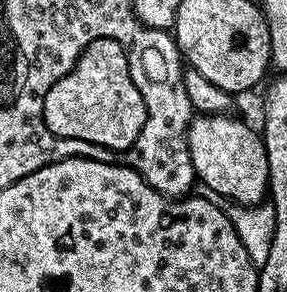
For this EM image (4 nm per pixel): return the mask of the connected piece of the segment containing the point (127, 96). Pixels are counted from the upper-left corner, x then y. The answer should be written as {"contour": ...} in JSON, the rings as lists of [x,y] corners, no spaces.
{"contour":[[[114,39],[102,42],[104,50],[97,48],[82,53],[81,59],[73,70],[53,84],[52,90],[46,96],[43,116],[47,128],[57,138],[86,141],[89,144],[104,145],[108,152],[125,153],[136,142],[140,130],[147,121],[147,110],[144,98],[132,80],[125,50]]]}

